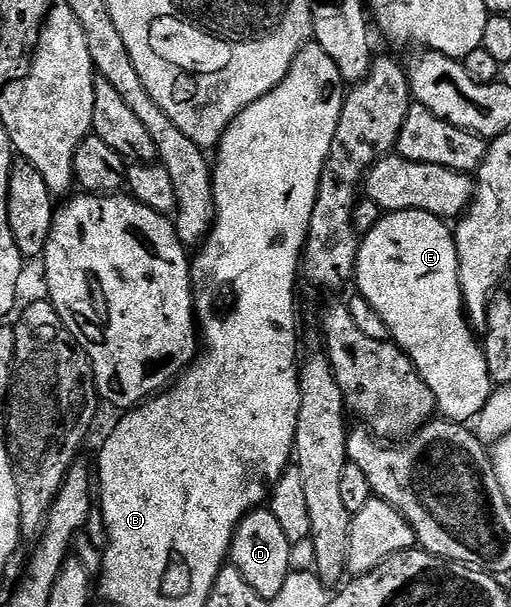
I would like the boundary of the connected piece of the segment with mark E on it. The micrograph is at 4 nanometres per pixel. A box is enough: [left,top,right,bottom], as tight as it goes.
[355,211,495,423]

